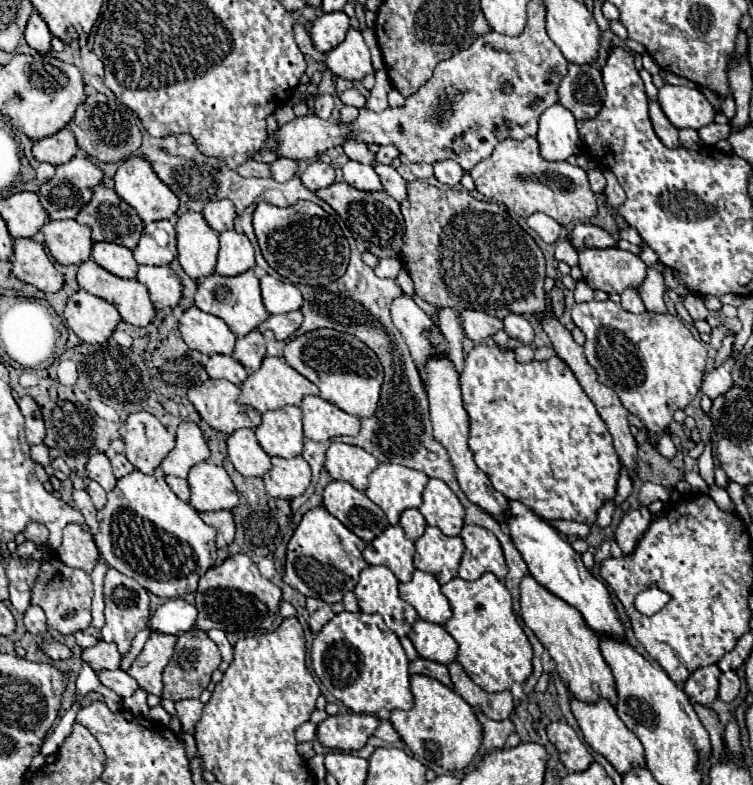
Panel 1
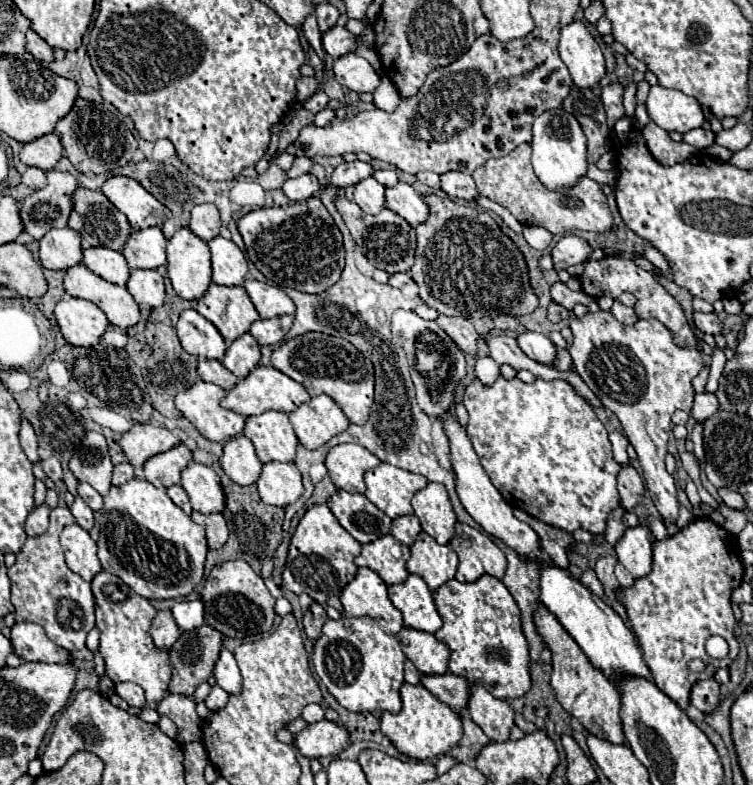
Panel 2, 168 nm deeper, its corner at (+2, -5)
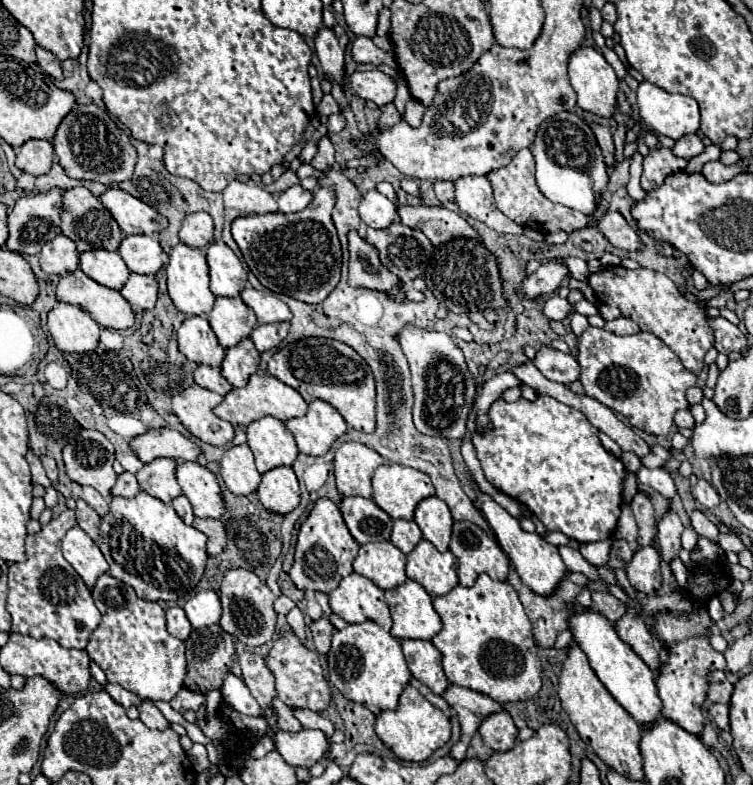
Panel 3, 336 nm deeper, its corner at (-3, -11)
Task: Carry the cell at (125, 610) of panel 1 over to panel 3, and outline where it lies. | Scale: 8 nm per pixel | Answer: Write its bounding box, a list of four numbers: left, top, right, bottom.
[85,575,187,701]

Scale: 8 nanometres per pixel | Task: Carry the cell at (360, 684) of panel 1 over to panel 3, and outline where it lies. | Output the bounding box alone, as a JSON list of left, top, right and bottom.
[327,621,411,709]

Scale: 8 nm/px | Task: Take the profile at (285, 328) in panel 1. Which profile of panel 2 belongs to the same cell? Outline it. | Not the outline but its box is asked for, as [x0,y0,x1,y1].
[250,315,294,345]

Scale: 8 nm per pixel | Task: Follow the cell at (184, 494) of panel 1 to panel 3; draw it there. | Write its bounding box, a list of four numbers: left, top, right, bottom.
[171,495,195,525]

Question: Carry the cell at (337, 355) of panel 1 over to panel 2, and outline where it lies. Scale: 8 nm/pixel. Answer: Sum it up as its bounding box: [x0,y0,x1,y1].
[272,333,374,425]

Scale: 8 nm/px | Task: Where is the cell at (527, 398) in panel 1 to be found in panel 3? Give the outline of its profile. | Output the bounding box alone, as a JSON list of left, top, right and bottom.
[473,395,627,543]

